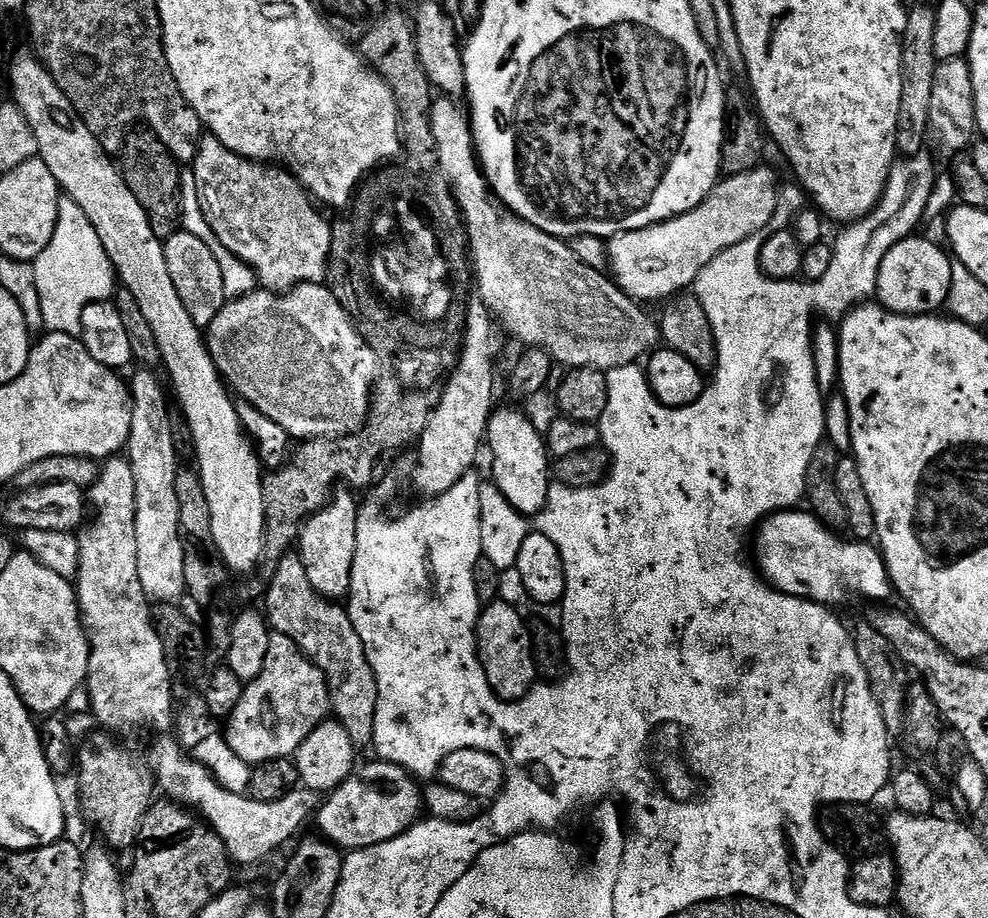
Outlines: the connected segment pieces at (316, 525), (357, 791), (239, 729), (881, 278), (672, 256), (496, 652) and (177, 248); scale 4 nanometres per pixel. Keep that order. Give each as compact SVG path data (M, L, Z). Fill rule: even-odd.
M337 487L332 493L332 499L322 510L313 514L300 527L298 541L298 555L306 566L306 574L310 577L310 584L318 594L328 600L343 601L352 585L352 571L354 570L354 554L356 543L362 539L358 534L359 507L358 501L352 497L353 493L347 487Z
M382 759L373 764L357 767L346 782L327 793L328 800L319 805L314 824L320 827L319 835L341 850L355 850L390 842L410 831L422 816L422 788L413 775L401 765Z
M272 632L270 650L266 654L266 666L262 666L262 674L245 687L238 706L226 721L228 745L238 758L251 766L267 760L295 757L302 742L310 738L310 734L321 722L329 719L331 707L328 683L322 670L318 670L318 666L304 655L303 650L294 641L283 636L281 632Z
M920 234L898 242L876 270L876 295L880 307L899 316L931 316L948 303L952 265L949 253L932 240L923 240ZM945 252L945 253L944 253Z
M768 167L724 176L694 210L663 224L651 224L642 230L619 232L611 237L607 241L608 264L616 285L637 302L671 301L677 294L691 289L698 274L718 254L730 250L730 246L738 246L738 242L746 242L746 238L759 237L775 218L776 203L780 200L780 180L775 170Z
M497 598L483 605L476 620L476 646L480 653L480 664L488 679L492 693L499 700L511 702L521 700L532 691L538 680L536 663L532 657L532 643L528 633L529 621L504 598Z
M177 230L164 240L164 249L166 266L178 290L178 298L182 298L186 310L190 310L190 318L194 318L198 327L207 330L229 299L226 286L222 286L222 266L218 266L218 258L214 258L212 244L189 232Z

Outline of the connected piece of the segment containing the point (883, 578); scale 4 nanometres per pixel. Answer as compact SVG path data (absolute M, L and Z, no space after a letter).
M800 511L775 512L760 521L758 531L755 533L756 556L760 559L758 571L763 579L767 580L776 591L784 592L787 596L796 596L799 600L813 600L815 604L825 606L844 604L848 600L848 595L856 596L859 592L864 600L876 600L872 602L888 602L891 601L888 599L893 599L892 580L888 576L888 568L884 565L879 547L868 542L857 542L852 538L839 540L836 537L839 535L826 527L817 516L812 515L811 511Z

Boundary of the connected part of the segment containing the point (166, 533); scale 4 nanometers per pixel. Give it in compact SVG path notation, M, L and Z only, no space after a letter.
M144 366L141 372L136 372L132 376L132 380L130 379L130 391L132 394L132 421L130 422L130 438L128 439L126 445L126 459L130 462L130 466L134 470L134 498L136 499L136 537L138 538L138 582L142 582L142 590L146 595L148 595L149 601L159 602L161 604L171 604L173 602L179 601L179 596L183 597L185 595L184 591L184 583L186 582L186 566L184 565L184 551L182 550L182 538L180 537L180 515L178 514L178 490L176 489L176 473L178 471L178 463L176 464L176 436L172 433L172 416L168 413L168 400L170 404L170 396L164 393L164 388L160 385L160 380L155 376L154 373L151 372L151 367Z

